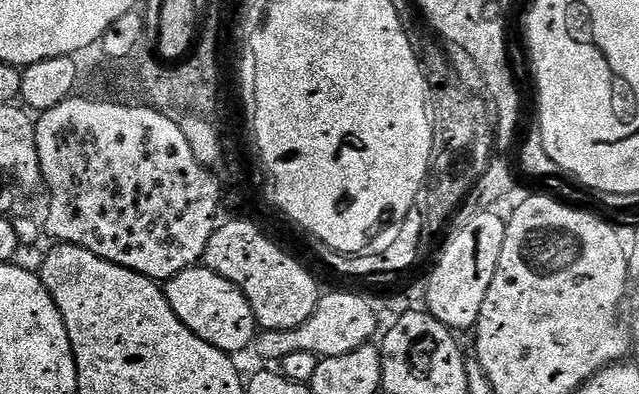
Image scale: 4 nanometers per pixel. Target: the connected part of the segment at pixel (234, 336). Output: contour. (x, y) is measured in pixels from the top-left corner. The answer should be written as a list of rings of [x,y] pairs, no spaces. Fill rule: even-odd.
[[[208,267],[185,269],[164,282],[165,298],[175,315],[196,337],[211,347],[238,355],[252,346],[255,336],[253,312],[241,291]]]

